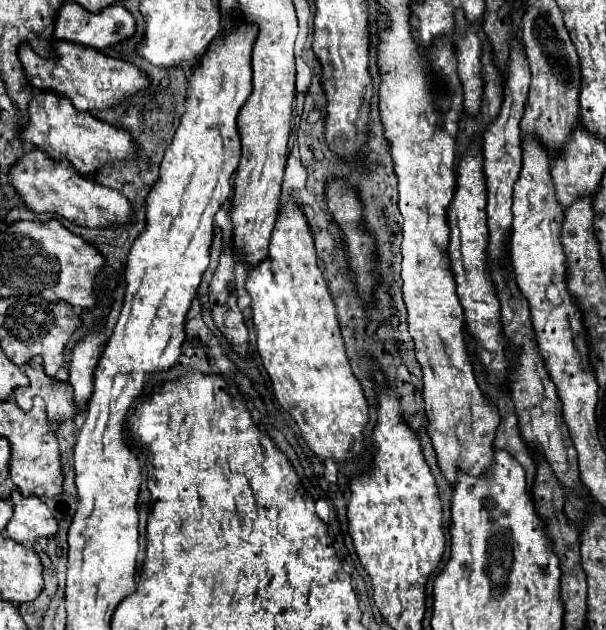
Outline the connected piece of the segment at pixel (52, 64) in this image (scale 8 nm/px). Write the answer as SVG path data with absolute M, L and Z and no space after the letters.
M54 41L52 51L54 57L46 59L36 55L30 45L20 45L18 49L22 67L26 71L26 81L34 89L56 89L56 93L66 95L78 111L92 111L92 109L106 109L120 103L124 97L148 87L146 75L120 59L112 59L102 55L96 49L68 43L68 41Z

